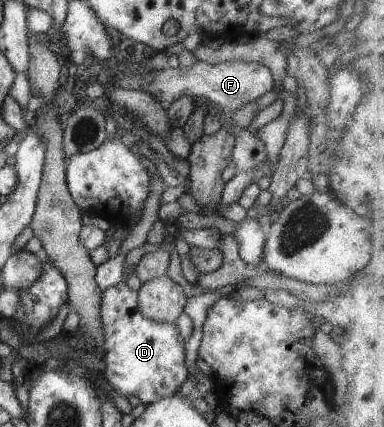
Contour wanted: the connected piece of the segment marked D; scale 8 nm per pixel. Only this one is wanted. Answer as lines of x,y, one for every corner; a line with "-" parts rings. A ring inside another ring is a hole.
122,281
102,292
99,318
103,326
105,348
101,376
123,399
134,396
146,405
163,396
171,396
187,378
184,344
177,336
174,322
145,318
137,307
137,296

